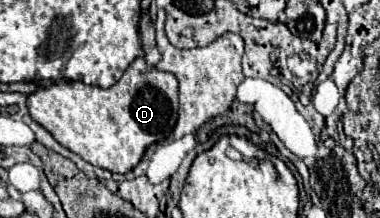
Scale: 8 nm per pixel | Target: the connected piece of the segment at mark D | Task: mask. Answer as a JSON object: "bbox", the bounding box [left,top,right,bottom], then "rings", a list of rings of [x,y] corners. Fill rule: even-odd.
{"bbox":[28,58,178,174],"rings":[[[136,58],[110,88],[84,82],[52,84],[28,96],[28,110],[34,122],[92,166],[126,174],[142,160],[148,146],[166,140],[174,130],[178,118],[178,80],[170,72],[148,66],[144,58]]]}

